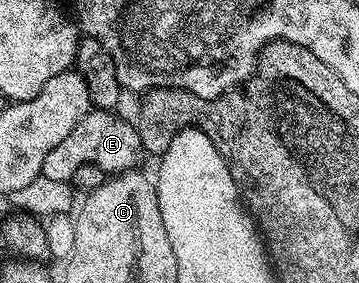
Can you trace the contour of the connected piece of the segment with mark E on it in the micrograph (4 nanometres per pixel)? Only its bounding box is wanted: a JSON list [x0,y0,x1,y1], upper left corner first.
[40,109,142,183]

